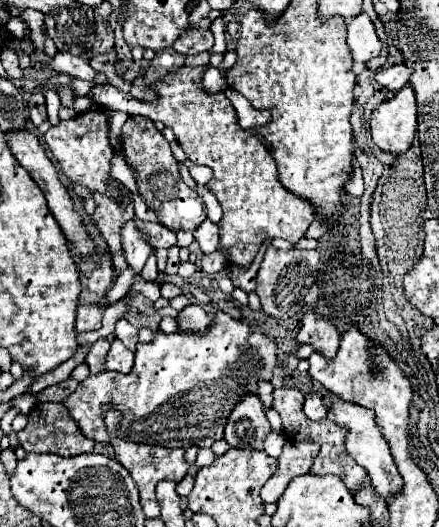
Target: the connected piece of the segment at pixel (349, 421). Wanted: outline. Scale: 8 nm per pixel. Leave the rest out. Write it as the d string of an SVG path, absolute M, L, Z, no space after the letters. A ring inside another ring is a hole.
M329 395L329 401L331 401L331 413L333 413L333 421L347 429L347 435L345 435L345 447L347 447L347 453L361 465L367 469L369 477L371 477L371 483L375 483L375 489L385 497L389 499L391 497L391 491L399 491L399 487L403 487L403 481L401 481L401 475L397 471L397 465L391 457L391 451L387 447L387 441L383 439L383 433L381 433L381 427L375 423L375 415L371 409L365 409L357 403L349 403L349 401L343 401L339 395Z

